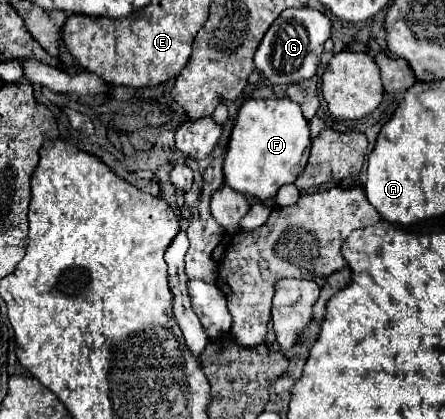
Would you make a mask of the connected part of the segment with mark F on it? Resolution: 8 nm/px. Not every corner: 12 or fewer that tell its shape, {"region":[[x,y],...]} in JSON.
{"region":[[247,99],[225,183],[259,201],[295,183],[311,149],[297,103]]}

